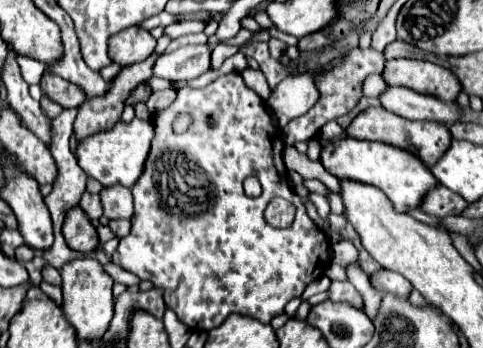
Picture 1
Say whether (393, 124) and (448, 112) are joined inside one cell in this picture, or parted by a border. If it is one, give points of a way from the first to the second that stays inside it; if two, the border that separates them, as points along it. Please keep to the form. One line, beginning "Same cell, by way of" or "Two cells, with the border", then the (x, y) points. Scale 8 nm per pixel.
Two cells, with the border (377, 103), (389, 109), (392, 113), (397, 113), (400, 117), (404, 117), (404, 119), (435, 121), (449, 126)

